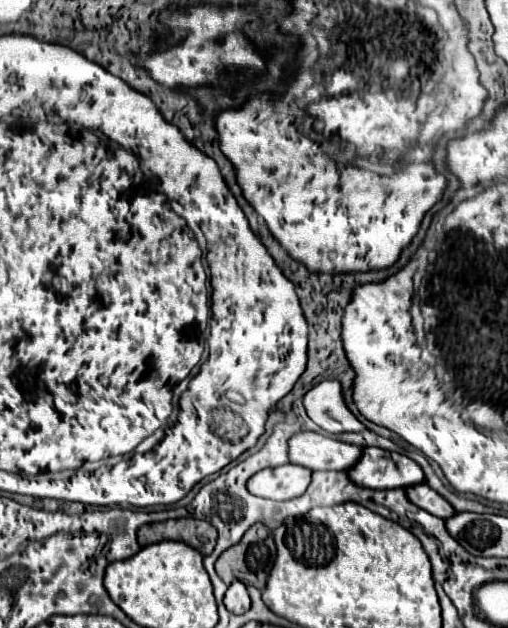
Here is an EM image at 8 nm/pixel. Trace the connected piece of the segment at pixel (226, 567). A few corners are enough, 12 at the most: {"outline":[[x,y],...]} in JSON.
{"outline":[[254,524],[216,562],[226,584],[264,588],[276,558],[272,532]]}

